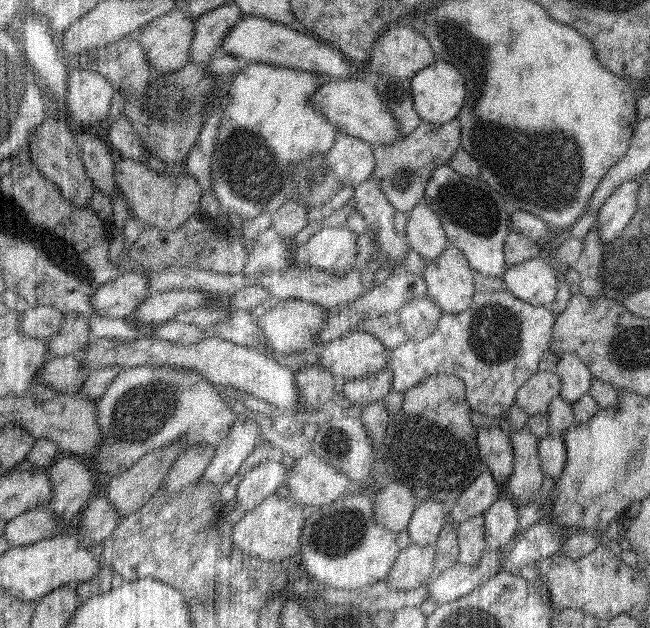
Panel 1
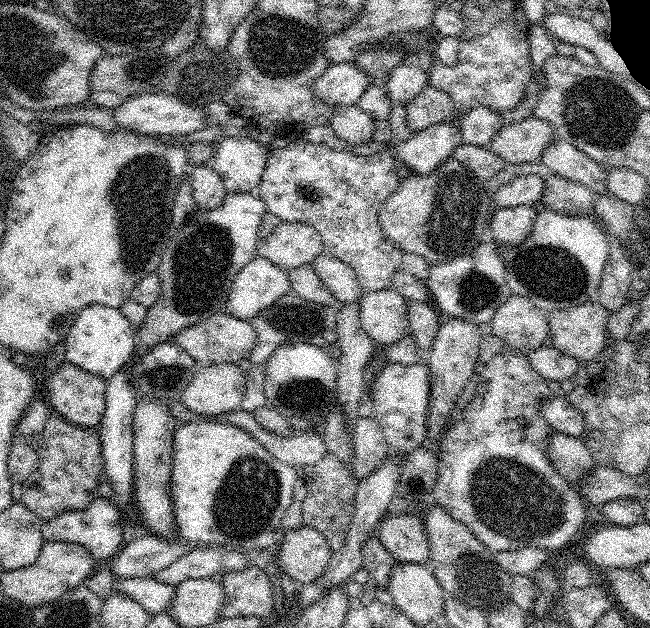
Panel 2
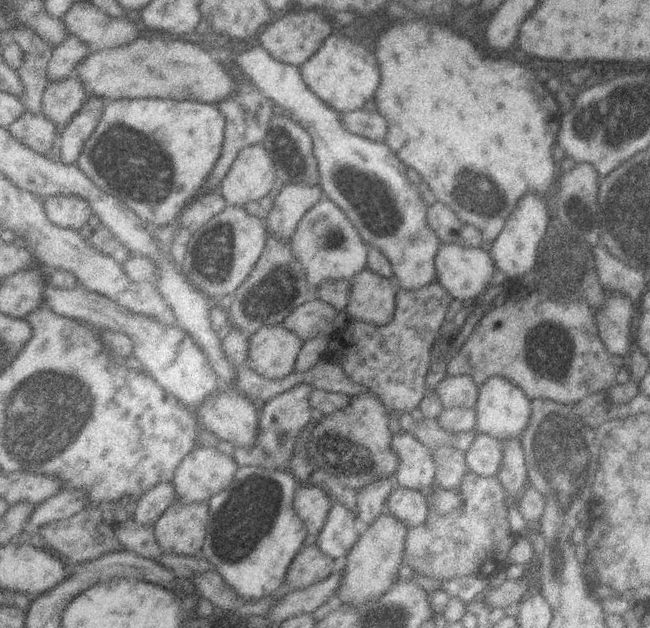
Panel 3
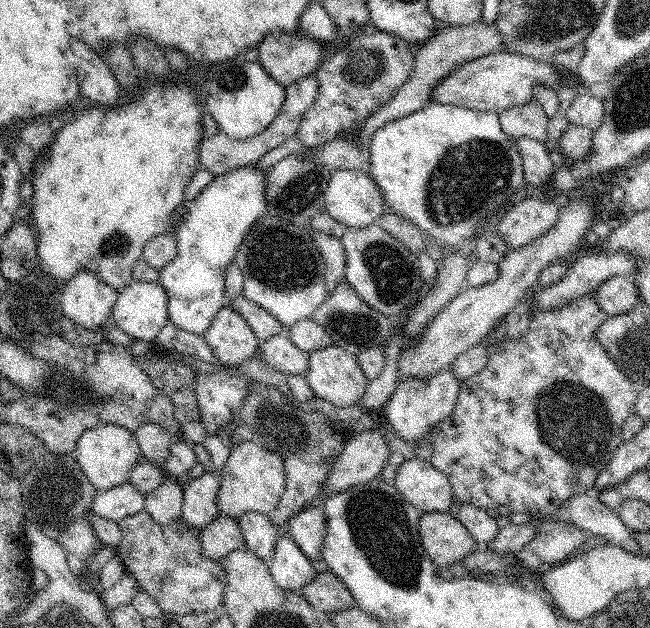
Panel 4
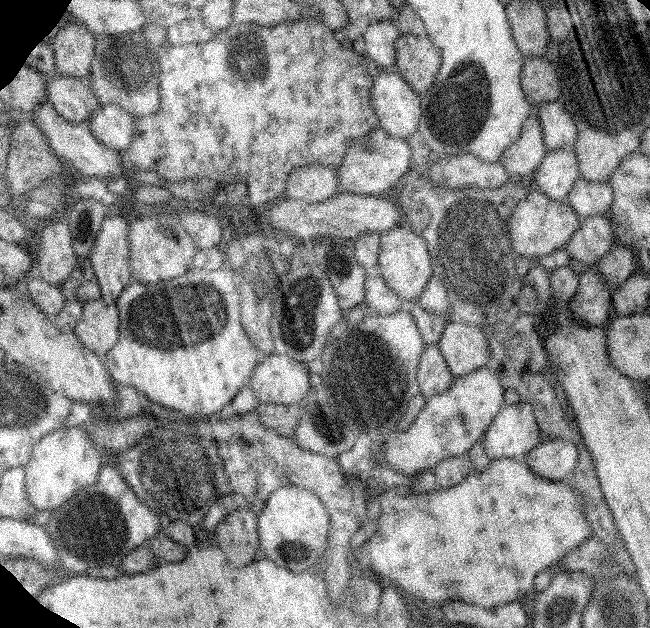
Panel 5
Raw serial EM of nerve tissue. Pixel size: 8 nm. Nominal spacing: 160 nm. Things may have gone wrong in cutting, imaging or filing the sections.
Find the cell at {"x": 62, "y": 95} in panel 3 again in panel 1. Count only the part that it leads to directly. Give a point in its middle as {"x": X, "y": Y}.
{"x": 165, "y": 41}

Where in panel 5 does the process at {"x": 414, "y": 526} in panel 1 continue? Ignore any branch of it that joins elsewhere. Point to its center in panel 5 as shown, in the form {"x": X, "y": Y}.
{"x": 558, "y": 130}

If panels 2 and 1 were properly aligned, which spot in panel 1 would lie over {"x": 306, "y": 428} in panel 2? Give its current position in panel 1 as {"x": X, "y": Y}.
{"x": 286, "y": 249}

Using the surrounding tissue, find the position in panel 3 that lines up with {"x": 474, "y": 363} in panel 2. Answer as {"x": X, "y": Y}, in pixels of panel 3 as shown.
{"x": 187, "y": 420}

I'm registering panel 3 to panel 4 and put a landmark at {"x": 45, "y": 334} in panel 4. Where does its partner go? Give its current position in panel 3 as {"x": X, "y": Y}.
{"x": 564, "y": 293}

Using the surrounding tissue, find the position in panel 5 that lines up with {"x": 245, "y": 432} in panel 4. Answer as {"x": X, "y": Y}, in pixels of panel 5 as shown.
{"x": 503, "y": 272}

